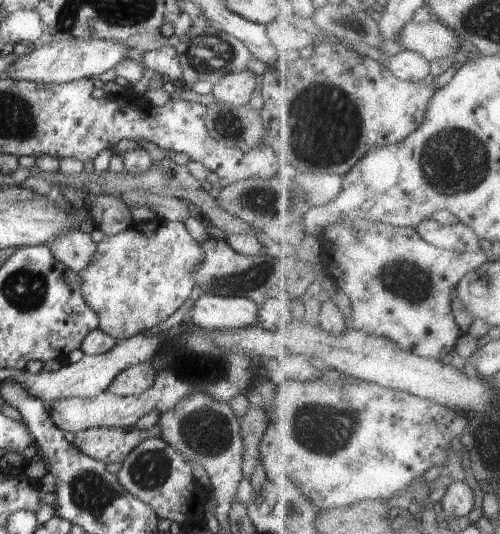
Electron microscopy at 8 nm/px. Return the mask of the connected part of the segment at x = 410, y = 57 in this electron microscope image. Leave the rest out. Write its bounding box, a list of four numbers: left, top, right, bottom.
[388,49,432,81]

